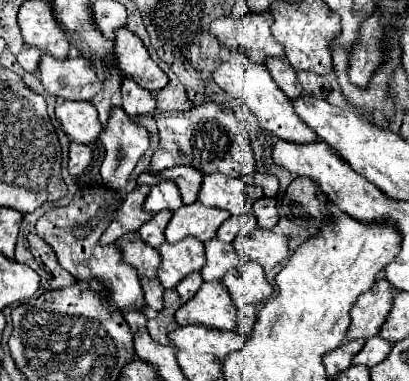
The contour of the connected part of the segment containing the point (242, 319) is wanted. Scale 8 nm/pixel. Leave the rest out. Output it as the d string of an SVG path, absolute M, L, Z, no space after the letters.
M246 305L246 307L240 307L240 313L238 313L238 325L236 325L236 331L242 335L242 337L248 337L252 333L252 327L254 327L254 321L256 321L256 309L252 305Z

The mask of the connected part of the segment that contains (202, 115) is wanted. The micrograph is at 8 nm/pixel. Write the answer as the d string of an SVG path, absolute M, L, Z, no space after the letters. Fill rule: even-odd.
M206 103L190 111L158 115L156 121L158 121L160 147L152 155L152 161L150 161L152 171L164 171L176 165L190 165L202 173L224 171L226 175L232 175L232 177L250 175L256 171L248 129L242 121L236 119L234 111L228 105ZM236 149L240 151L236 153Z

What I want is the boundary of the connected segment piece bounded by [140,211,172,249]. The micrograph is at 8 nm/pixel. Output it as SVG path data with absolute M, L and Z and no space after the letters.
M160 211L158 215L154 215L142 229L140 229L140 237L142 237L142 241L146 243L146 245L150 245L150 247L160 247L166 239L164 239L164 229L166 229L166 225L168 225L168 221L170 221L170 211Z

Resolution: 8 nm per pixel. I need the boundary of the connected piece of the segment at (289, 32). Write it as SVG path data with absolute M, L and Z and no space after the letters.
M274 3L270 7L270 13L274 15L272 23L272 35L274 39L284 47L286 59L294 67L294 71L312 71L316 75L328 75L332 71L332 41L340 35L340 17L324 3Z

